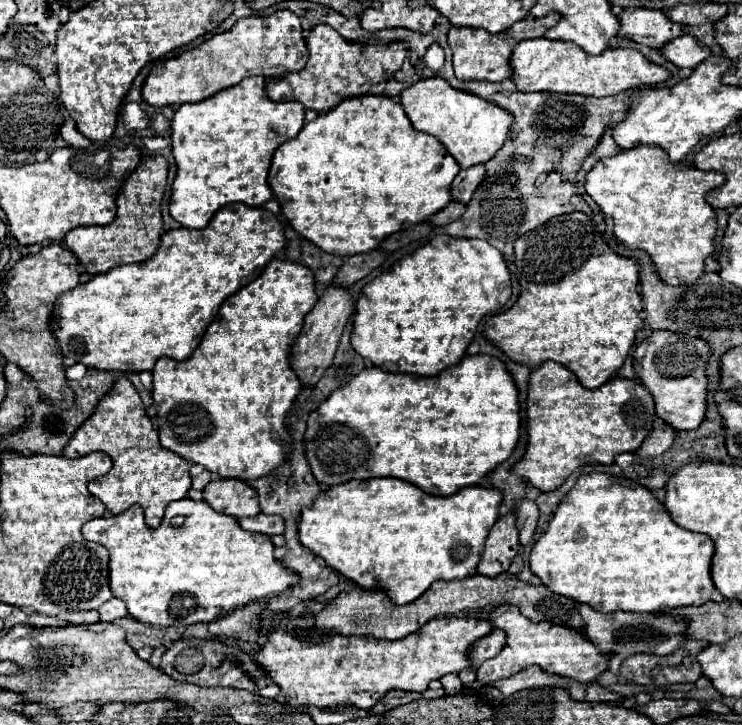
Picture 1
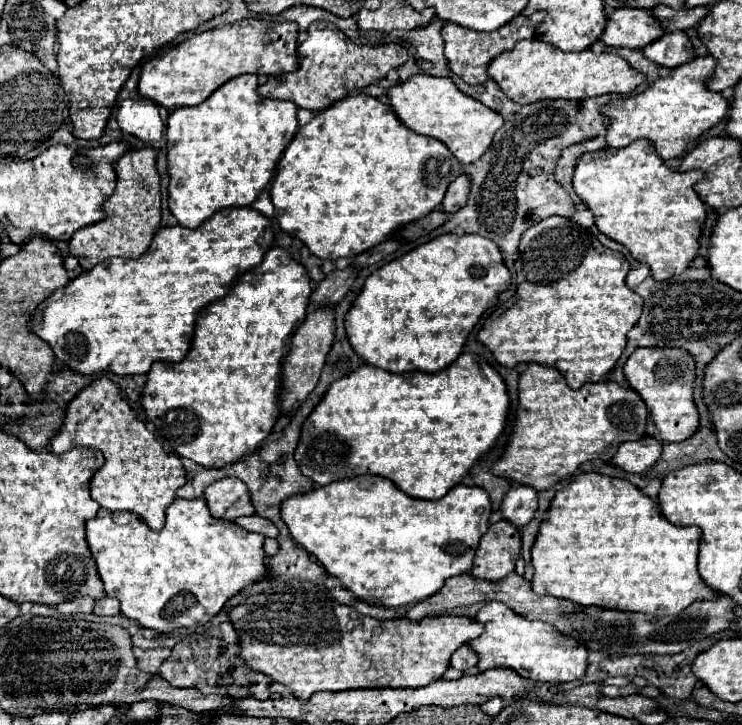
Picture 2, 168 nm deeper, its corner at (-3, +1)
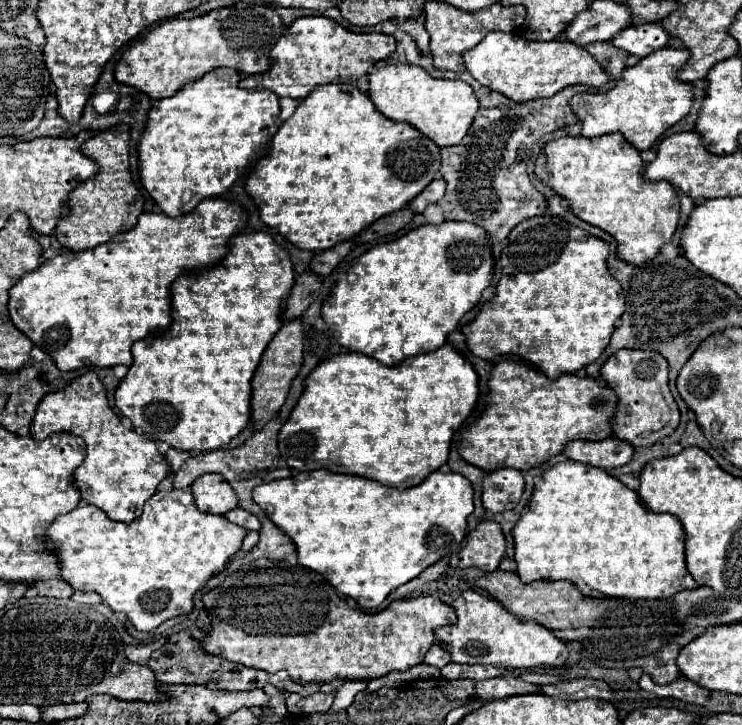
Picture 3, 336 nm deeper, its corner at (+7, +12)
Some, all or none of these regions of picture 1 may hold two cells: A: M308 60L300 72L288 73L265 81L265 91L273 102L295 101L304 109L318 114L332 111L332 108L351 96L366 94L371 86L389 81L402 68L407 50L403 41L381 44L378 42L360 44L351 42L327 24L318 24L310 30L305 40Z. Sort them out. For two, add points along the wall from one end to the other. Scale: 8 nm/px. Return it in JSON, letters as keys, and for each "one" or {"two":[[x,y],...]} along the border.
{"A":"one"}

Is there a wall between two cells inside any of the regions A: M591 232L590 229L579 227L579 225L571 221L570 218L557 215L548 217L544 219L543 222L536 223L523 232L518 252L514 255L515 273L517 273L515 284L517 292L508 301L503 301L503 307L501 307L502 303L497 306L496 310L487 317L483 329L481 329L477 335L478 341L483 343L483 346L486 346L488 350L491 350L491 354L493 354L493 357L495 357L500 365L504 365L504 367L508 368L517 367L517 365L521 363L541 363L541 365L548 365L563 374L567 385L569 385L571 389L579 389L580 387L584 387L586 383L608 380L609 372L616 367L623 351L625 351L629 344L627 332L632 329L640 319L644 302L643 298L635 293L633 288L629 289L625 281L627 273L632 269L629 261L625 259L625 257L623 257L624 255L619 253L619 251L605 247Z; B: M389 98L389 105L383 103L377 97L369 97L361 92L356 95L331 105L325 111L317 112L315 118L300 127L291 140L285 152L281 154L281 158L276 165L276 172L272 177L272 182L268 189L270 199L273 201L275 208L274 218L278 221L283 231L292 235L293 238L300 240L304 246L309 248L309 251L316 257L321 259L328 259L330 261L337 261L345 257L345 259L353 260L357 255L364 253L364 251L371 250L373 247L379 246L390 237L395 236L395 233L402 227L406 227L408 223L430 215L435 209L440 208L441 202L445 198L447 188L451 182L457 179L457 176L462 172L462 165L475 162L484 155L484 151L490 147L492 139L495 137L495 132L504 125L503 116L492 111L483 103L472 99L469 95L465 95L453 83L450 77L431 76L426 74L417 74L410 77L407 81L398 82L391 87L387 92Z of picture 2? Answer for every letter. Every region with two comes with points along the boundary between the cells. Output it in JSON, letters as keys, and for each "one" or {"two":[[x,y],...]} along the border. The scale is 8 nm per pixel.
{"A":"one","B":{"two":[[390,104],[396,116],[404,124],[416,132],[438,138],[462,164]]}}

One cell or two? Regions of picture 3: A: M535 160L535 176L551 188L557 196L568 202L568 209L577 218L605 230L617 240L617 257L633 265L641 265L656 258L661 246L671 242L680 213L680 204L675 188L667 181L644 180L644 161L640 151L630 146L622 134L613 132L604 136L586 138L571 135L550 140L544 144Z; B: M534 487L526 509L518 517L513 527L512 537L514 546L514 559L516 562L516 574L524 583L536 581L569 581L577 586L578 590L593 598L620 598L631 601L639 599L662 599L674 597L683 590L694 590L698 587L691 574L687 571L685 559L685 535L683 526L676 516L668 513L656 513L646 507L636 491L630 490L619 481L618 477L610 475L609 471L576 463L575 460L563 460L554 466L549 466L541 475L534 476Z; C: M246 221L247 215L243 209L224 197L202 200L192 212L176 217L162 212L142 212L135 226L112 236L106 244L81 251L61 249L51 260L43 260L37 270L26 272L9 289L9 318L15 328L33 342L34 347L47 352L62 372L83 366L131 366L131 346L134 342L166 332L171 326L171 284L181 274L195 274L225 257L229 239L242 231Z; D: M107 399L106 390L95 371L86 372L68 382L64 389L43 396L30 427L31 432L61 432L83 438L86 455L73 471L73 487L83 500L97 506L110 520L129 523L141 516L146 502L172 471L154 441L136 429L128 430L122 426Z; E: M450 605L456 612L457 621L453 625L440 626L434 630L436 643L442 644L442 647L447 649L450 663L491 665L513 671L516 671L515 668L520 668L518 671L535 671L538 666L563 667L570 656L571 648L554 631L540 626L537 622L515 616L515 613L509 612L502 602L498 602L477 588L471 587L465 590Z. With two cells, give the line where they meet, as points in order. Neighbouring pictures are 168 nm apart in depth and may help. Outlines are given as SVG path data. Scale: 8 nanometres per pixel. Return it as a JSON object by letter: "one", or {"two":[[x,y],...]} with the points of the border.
{"A":"one","B":"one","C":"one","D":"one","E":"one"}

